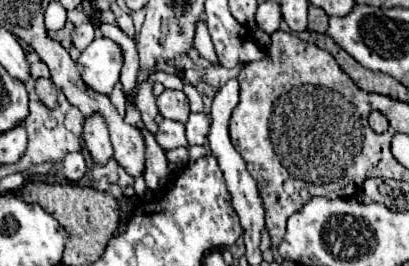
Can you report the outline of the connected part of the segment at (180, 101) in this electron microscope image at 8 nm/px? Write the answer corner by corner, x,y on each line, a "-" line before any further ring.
165,90
161,96
157,96
157,108
163,118
177,120
181,124
187,122
189,102
187,102
185,94
179,90

